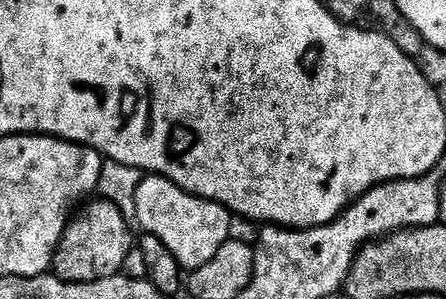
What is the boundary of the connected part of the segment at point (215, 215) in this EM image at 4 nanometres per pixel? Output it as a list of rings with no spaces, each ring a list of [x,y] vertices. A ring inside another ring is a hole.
[[[158,176],[144,177],[137,188],[137,206],[134,221],[139,222],[143,234],[152,234],[179,262],[184,271],[190,272],[209,264],[217,256],[217,248],[231,237],[233,215],[220,202],[210,202],[207,198],[198,198],[182,190],[168,178]]]

